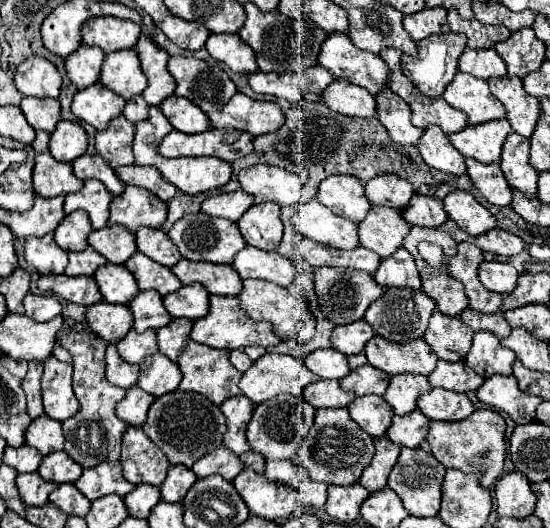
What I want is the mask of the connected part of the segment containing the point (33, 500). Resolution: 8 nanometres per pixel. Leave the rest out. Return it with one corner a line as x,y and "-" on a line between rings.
37,472
19,474
17,488
27,506
43,506
49,502
49,494
57,488
53,482
45,482

